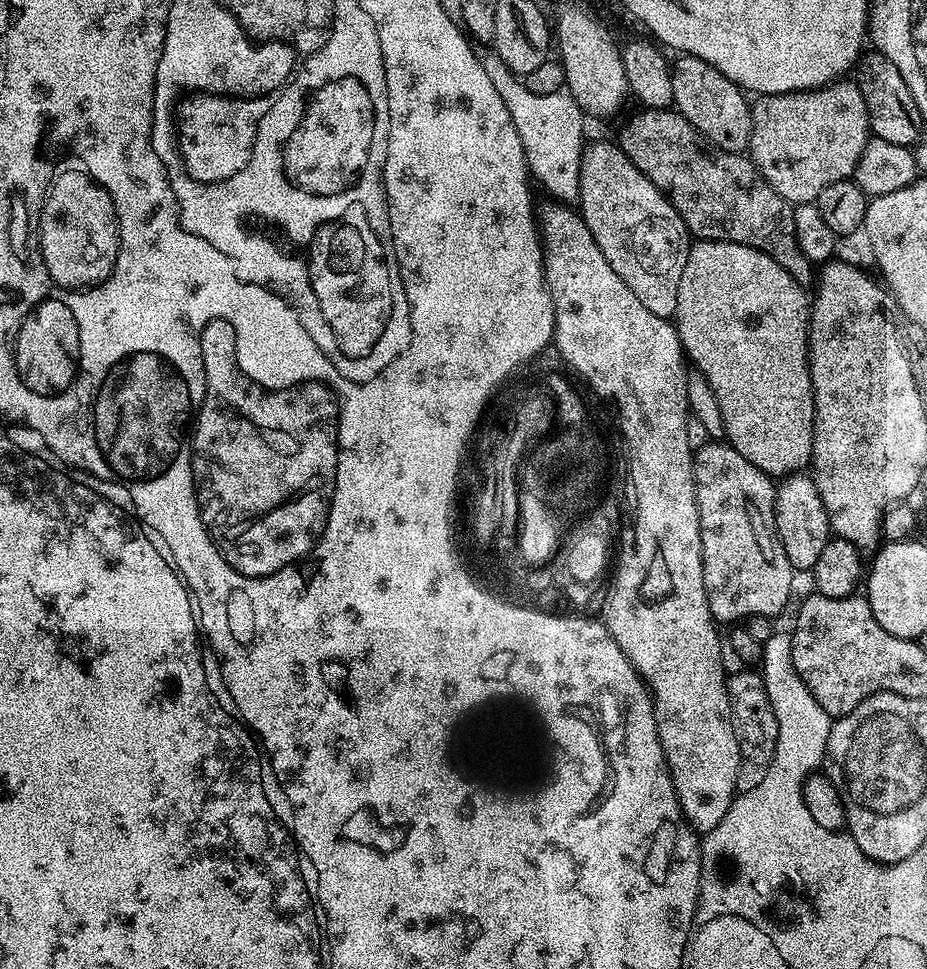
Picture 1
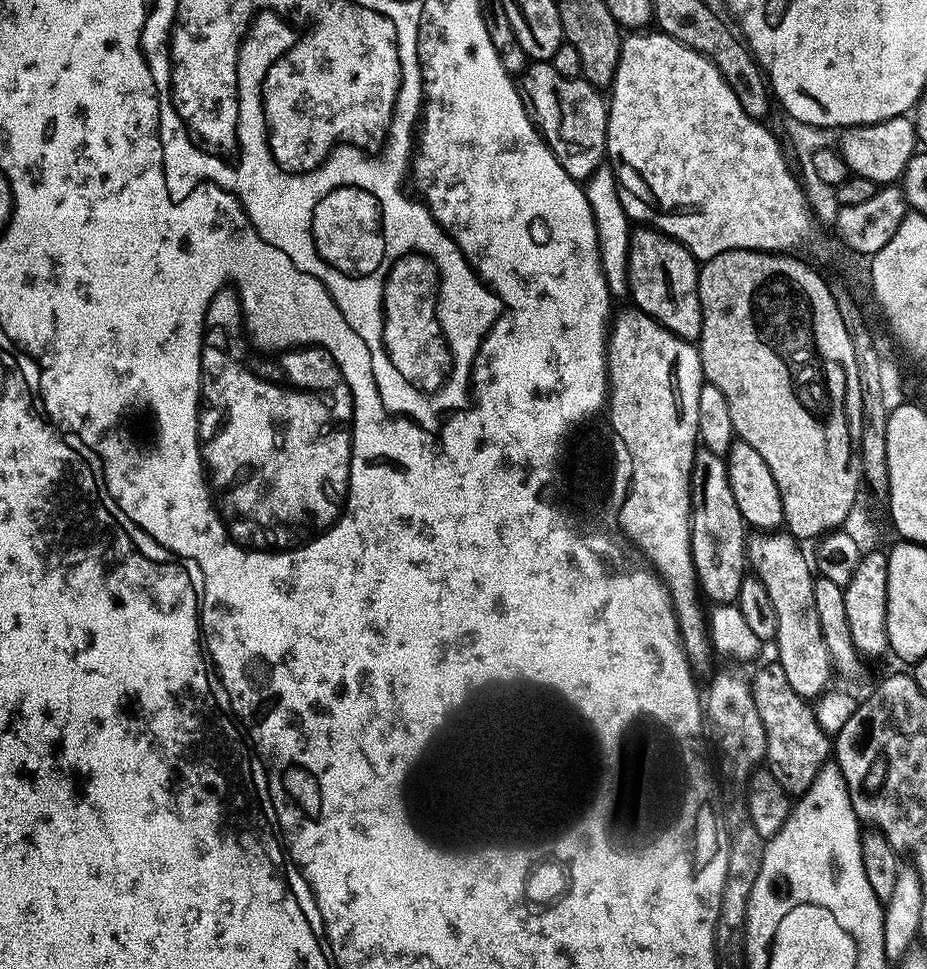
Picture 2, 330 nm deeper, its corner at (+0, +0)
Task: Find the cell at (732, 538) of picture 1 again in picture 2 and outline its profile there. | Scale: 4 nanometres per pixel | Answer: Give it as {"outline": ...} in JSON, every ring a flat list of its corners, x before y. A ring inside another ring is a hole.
{"outline":[[768,530,752,535,746,540,746,560,766,586,766,594,770,594,770,602,774,602,774,610,778,614,778,634,775,639,778,663,782,670,786,670,786,679,797,694,805,698,819,698,831,685,828,683,834,680,834,669,830,650,822,638,818,606,814,606,814,572,809,557,808,560,804,557,800,549,803,548,801,541,788,535,787,531]]}

